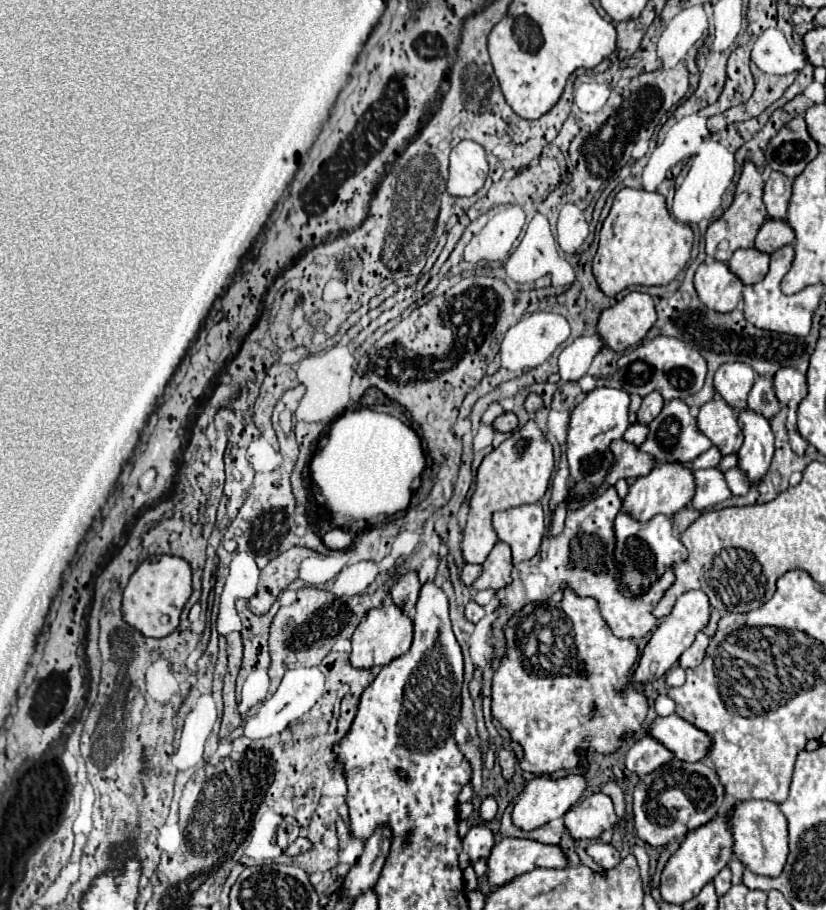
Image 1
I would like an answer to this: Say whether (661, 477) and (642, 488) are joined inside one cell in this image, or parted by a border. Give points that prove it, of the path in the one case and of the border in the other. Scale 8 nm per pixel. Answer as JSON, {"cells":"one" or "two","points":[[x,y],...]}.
{"cells":"one","points":[[650,483]]}

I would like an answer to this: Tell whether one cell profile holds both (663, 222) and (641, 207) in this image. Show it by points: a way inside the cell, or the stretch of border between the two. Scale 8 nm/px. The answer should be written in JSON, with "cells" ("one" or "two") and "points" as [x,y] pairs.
{"cells":"one","points":[[661,218]]}

